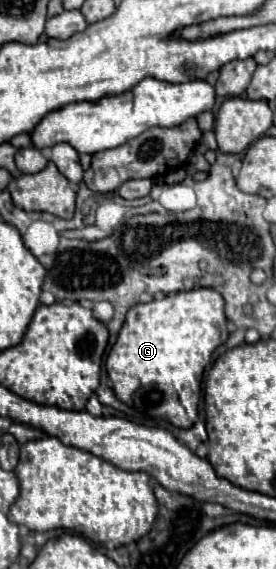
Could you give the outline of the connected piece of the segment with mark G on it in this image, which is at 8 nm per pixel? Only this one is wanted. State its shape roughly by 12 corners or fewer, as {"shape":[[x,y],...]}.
{"shape":[[202,287],[130,307],[106,359],[116,397],[182,429],[228,339]]}

